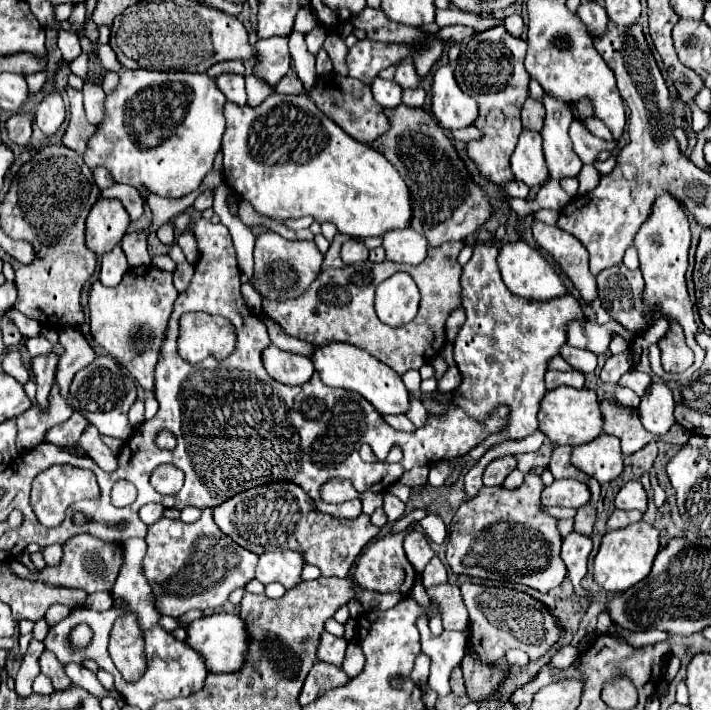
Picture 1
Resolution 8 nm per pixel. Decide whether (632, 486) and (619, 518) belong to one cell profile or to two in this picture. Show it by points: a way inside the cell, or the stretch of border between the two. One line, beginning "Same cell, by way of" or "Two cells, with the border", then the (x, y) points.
Two cells, with the border (615, 508), (623, 509), (626, 511), (640, 510), (643, 512)

